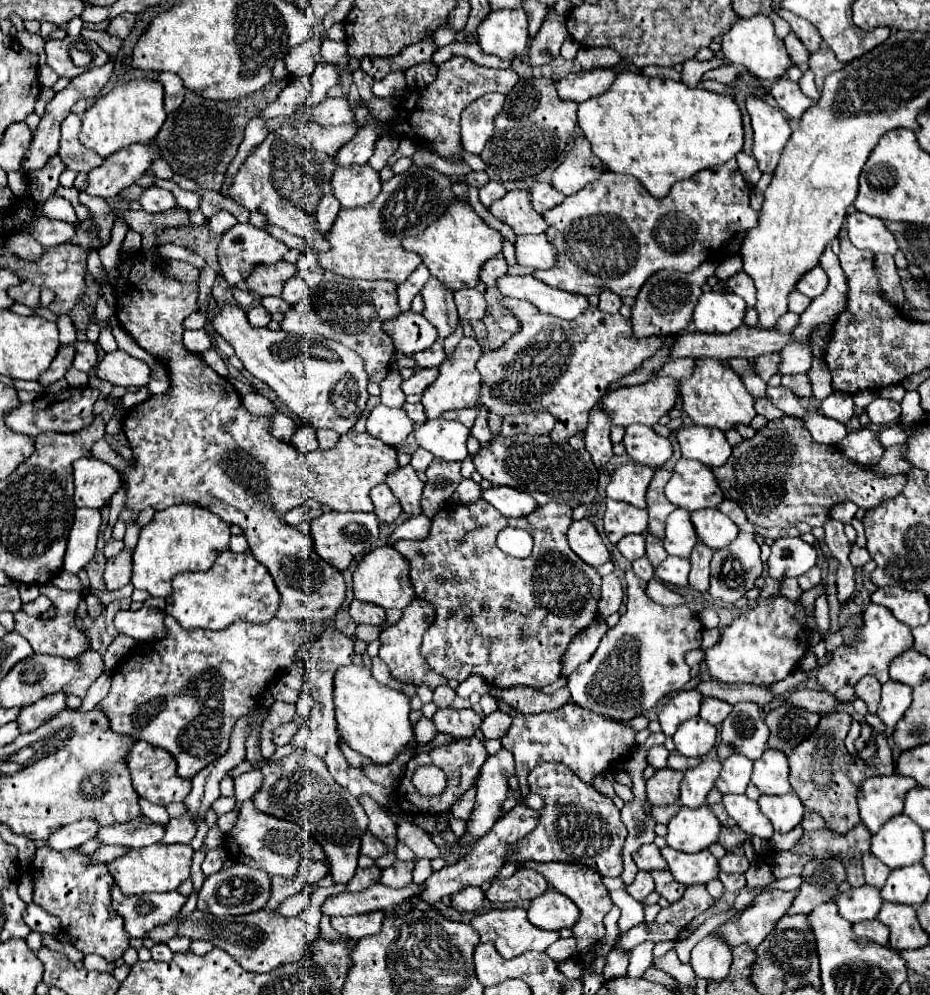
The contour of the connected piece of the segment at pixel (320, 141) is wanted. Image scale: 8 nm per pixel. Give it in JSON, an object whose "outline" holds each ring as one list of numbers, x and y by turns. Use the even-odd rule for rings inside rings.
{"outline":[[356,122,352,124,340,124,340,126,320,126,320,124,306,124,300,134,306,136,316,150,326,152,334,156,346,142,350,142,356,134,358,126]]}

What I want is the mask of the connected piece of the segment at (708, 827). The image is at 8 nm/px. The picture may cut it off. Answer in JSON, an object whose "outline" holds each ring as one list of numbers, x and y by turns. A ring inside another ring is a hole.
{"outline":[[708,806,690,810,680,808,680,812,670,820,666,842,670,848,680,852,700,852,718,842,720,820]]}

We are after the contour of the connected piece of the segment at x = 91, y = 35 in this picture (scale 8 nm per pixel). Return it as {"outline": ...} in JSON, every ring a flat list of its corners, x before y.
{"outline":[[84,28,84,30,82,30,82,36,84,36,86,40,98,42,98,44,102,46,102,50,106,50,110,56,116,56,118,50,120,50,120,46,122,46,122,38,110,36,108,32,94,32,94,30]]}

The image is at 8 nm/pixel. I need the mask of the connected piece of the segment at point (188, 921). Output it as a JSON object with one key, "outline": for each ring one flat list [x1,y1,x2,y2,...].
{"outline":[[334,884,330,888,318,888,308,904,308,908,294,916,286,918,274,910,260,910,254,914,234,916,234,918,218,918,214,914,194,910,190,916,176,914,166,924,152,928,144,938,152,938,156,944,168,942,170,938,190,938,190,940,208,940,214,946,226,950,244,970,248,972,270,972,286,962,292,962,294,958,302,958,306,954,306,948,312,946,314,938,320,934,320,918,322,918,322,902,332,896,334,892,344,892,346,884]]}

